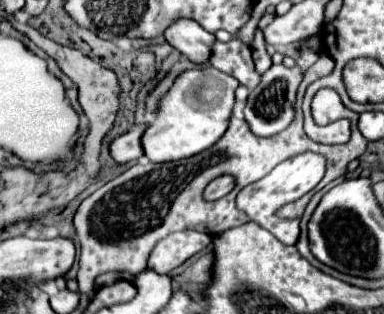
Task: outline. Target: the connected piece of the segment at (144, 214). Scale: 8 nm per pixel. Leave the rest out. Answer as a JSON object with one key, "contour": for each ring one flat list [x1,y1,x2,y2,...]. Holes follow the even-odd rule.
{"contour":[[321,54,321,58,305,72,305,78,297,92,295,120,291,122,291,126,287,130,279,132,277,136,259,138,249,130,245,120,233,116,223,138,217,144,213,144,211,148,207,148,207,152,201,152,199,156,191,156,191,158,179,160,179,162,135,164,129,170,125,170,121,176,117,176,115,180,107,182,99,190,95,190,89,198,85,198,75,214,75,230,77,230,79,242,81,242,79,276,77,276,79,290,83,294,91,292,95,288,95,278,105,272,113,272,113,270,133,272,133,274,143,272,147,268,147,258,149,258,151,250,155,248,155,244,159,240,163,240,165,236,169,236,171,232,199,230,199,232,207,232,207,234,215,236,229,228,249,222,247,214,243,214,235,206,237,192,241,188,245,188,249,182,255,182,261,176,269,174,269,170,273,170,277,166,277,162,283,162,289,156,295,156,301,152,317,152,327,158,327,172,325,172,323,180,315,186,313,192,305,194,303,198,285,206,279,212,283,218,299,218,305,212,305,206,309,204,311,196,317,190,321,190,323,186,327,186,329,182,333,182,335,178,345,176,349,162,359,158,367,148,367,140,357,130,357,124,353,124,353,128,351,128,351,140,347,144,339,144,339,146,325,146,325,144,313,142,303,132,301,100,303,100,305,88,311,82,315,82,317,78,331,74,333,68,335,68,335,62,331,60,331,56],[223,174,231,174,235,178,235,182,237,182,235,188,223,200,205,202,201,196,203,194,201,190,205,190,205,186,211,180,215,180,217,176,223,176]]}

